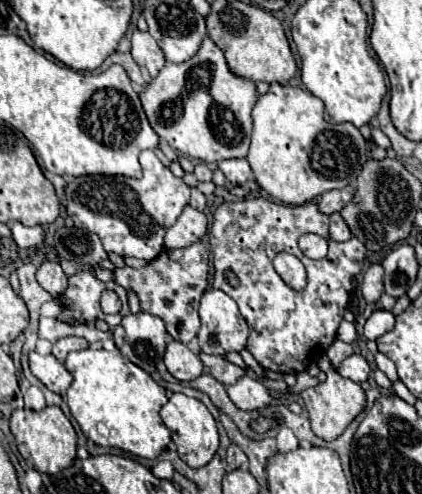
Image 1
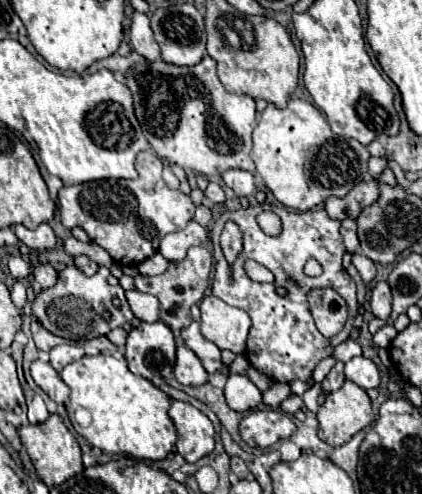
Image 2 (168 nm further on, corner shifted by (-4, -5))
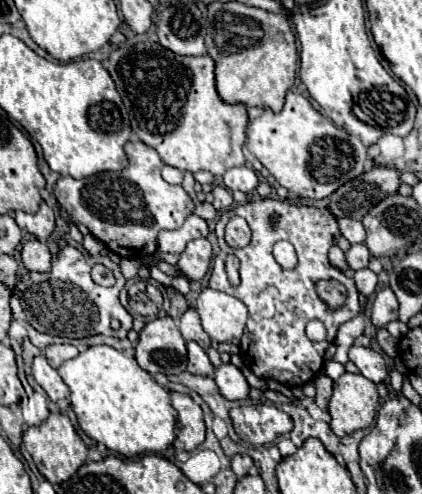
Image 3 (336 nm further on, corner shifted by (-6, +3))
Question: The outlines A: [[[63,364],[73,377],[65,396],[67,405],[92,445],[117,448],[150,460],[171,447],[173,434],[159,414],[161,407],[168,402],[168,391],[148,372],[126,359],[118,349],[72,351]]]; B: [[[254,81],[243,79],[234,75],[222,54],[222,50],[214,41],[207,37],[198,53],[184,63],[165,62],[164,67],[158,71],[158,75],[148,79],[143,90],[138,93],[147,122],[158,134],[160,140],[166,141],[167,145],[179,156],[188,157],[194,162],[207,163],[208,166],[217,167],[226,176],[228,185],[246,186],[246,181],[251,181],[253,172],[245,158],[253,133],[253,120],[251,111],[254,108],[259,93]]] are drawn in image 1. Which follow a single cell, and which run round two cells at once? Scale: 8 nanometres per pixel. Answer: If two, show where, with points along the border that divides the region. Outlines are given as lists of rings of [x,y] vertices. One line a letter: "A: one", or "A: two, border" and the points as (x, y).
A: one
B: two, border (244, 158), (226, 158), (214, 165)

